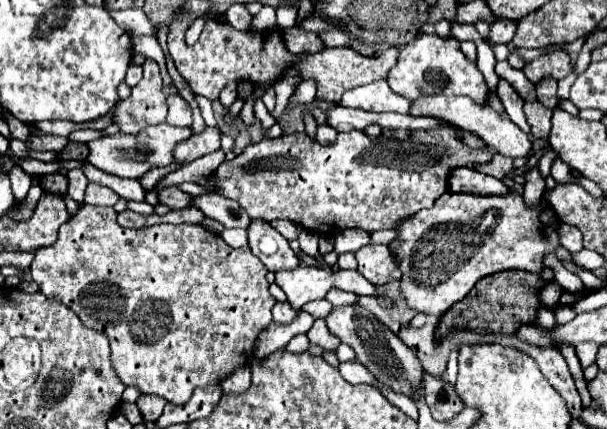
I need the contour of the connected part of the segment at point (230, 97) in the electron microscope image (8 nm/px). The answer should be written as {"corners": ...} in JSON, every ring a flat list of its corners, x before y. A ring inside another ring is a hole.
{"corners":[[233,81,222,90,220,101,224,107,230,107,236,100,238,83,238,81]]}

